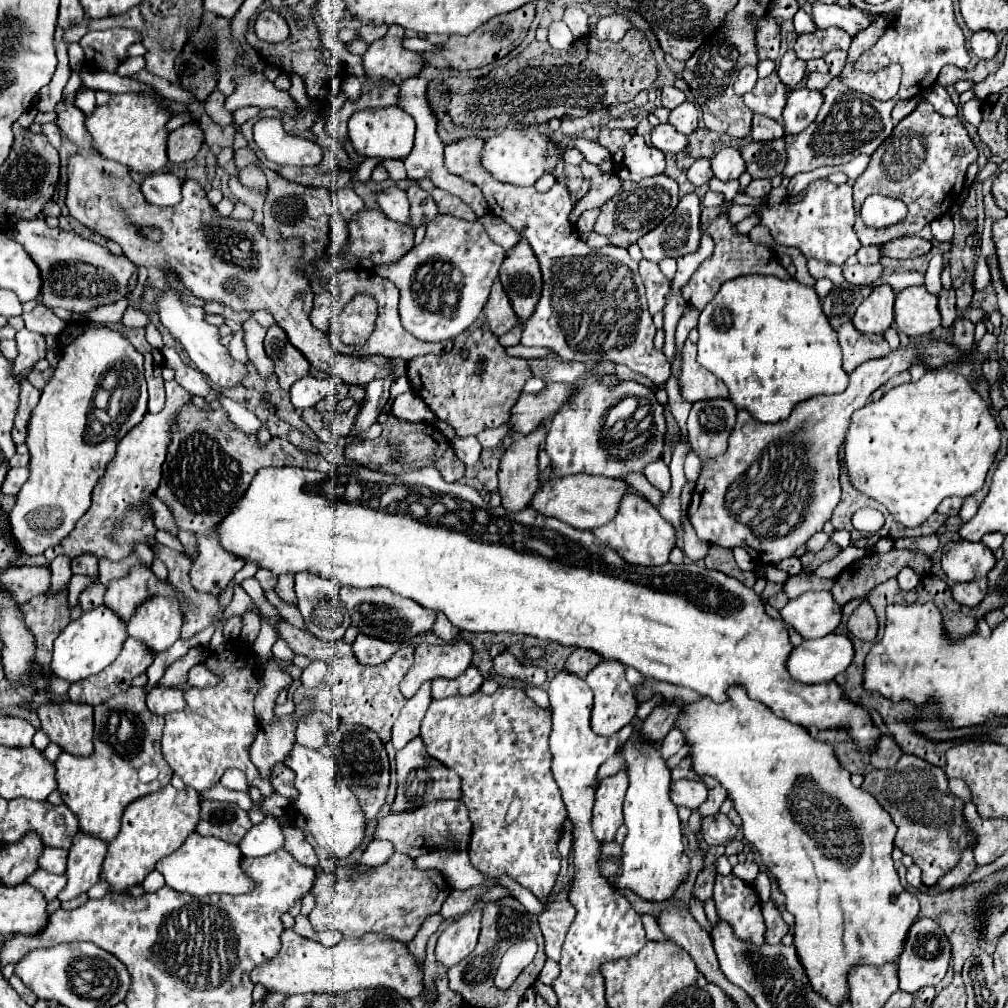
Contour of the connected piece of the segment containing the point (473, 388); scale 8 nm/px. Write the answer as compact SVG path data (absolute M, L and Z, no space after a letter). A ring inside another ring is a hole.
M481 330L469 332L465 340L455 344L455 350L435 356L425 354L407 364L407 376L417 396L423 396L425 404L439 418L449 422L457 436L479 434L485 428L497 428L507 422L511 406L517 402L523 384L531 378L527 362L513 358L497 342L495 336ZM459 348L467 348L467 358L461 358Z

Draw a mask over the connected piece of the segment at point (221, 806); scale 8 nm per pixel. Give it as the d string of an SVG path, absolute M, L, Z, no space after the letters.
M201 802L201 822L197 832L203 836L215 836L225 842L239 844L251 826L247 812L233 802Z

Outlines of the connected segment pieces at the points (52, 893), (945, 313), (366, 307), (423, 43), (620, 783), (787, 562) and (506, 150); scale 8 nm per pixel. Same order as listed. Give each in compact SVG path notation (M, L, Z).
M37 870L33 876L27 878L27 882L33 884L37 890L41 890L47 900L57 898L57 894L63 890L63 886L67 886L67 878L65 876L47 874L47 870Z
M941 288L941 292L939 292L939 312L941 312L941 318L943 318L943 326L951 326L957 320L955 288Z
M371 296L353 298L339 314L341 340L345 344L363 344L373 332L375 324L375 300Z
M415 36L415 38L403 38L403 48L413 52L427 52L427 50L437 50L439 46L433 46L429 40L421 40Z
M619 770L617 774L601 780L595 792L593 806L593 834L599 842L611 842L615 838L617 828L623 824L623 798L627 790L627 772Z
M791 556L791 558L785 558L785 560L777 562L777 568L785 570L789 574L799 574L801 572L801 560L795 558L795 556Z
M503 130L491 136L481 152L483 166L501 182L515 186L531 186L543 174L543 170L553 170L559 156L559 148L541 132L529 130Z

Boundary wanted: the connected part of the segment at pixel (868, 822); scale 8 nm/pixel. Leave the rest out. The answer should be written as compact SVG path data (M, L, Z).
M733 686L729 692L729 700L723 704L715 704L709 698L701 698L695 704L685 704L683 706L683 714L679 716L679 722L675 724L677 728L683 730L687 742L693 746L691 750L691 758L693 758L693 768L699 776L707 774L713 776L715 780L719 780L727 792L729 798L735 800L735 810L741 814L743 818L743 836L745 840L749 840L757 852L763 858L763 864L769 868L769 872L775 874L783 894L785 894L785 904L787 910L795 916L795 948L799 954L799 960L803 962L807 976L811 980L813 990L817 990L821 996L825 996L831 1004L839 1004L843 998L847 998L847 972L857 966L857 964L873 964L873 966L883 966L885 962L895 962L895 958L899 958L899 954L903 952L903 946L907 942L907 930L913 926L913 922L919 918L919 902L917 896L907 892L901 882L899 882L899 874L893 866L893 858L891 858L891 850L893 850L893 838L897 832L897 826L893 824L891 816L879 806L879 802L875 802L875 798L871 794L867 794L861 788L855 788L849 780L849 772L837 762L833 748L827 742L821 740L813 740L809 736L807 730L803 730L803 726L791 724L785 718L779 718L775 712L767 710L767 706L763 706L761 702L755 702L747 696L743 686Z

